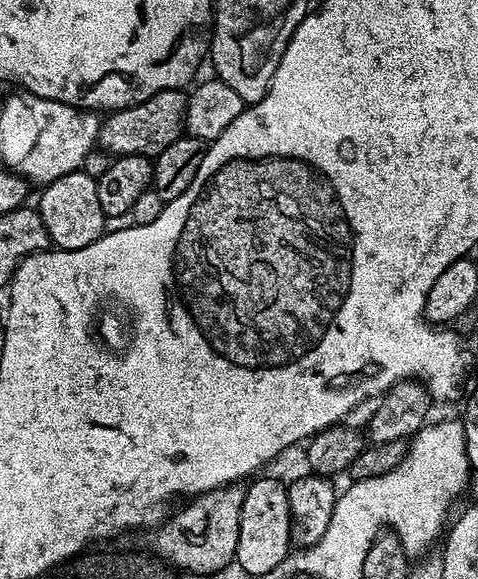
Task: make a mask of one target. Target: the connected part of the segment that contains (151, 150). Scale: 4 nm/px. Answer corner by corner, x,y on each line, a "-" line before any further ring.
173,88
140,102
134,108
122,108
119,112
109,113
98,127
97,147
114,158
157,158
161,152
168,150
168,146
172,146
172,142
182,139
186,126
187,99
185,91

